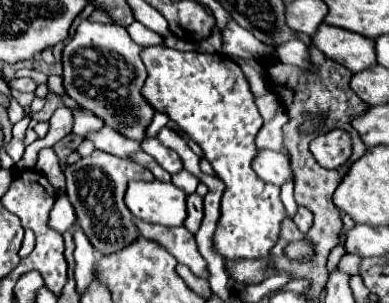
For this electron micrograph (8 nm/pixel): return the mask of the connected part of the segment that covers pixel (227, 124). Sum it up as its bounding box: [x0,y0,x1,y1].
[142,45,286,261]

